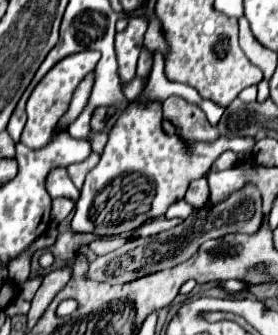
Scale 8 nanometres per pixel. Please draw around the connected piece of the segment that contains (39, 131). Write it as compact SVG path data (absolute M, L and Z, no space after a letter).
M85 50L85 52L79 52L79 54L73 54L69 58L63 58L59 64L55 64L55 68L35 86L29 102L27 102L27 126L21 134L21 144L29 146L29 148L43 148L47 146L49 138L51 138L51 132L57 124L57 120L67 112L69 108L69 102L71 102L71 94L75 92L75 88L79 86L79 82L97 66L101 54L99 52L91 52L91 50Z

